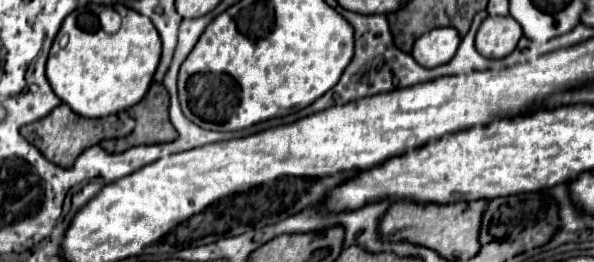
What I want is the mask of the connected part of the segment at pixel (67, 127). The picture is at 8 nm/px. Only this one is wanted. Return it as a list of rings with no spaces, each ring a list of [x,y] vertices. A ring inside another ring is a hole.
[[[58,105],[50,115],[46,115],[44,119],[24,125],[20,129],[22,137],[28,139],[34,147],[38,147],[42,151],[44,157],[48,157],[52,163],[60,165],[60,167],[72,167],[74,161],[92,145],[98,145],[104,139],[114,139],[114,137],[122,137],[126,135],[126,127],[124,123],[114,115],[114,117],[104,117],[104,119],[86,119],[86,117],[78,117],[78,113],[74,113],[68,105]]]

